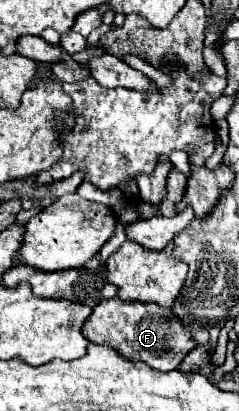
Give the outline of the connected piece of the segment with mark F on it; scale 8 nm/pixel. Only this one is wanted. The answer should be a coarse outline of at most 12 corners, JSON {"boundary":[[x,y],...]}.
{"boundary":[[98,303],[82,327],[164,373],[196,347],[172,309]]}

